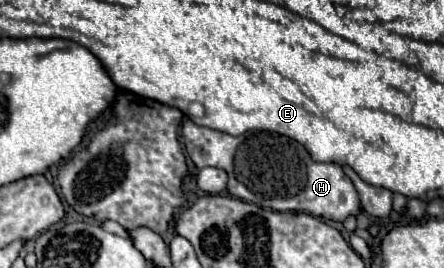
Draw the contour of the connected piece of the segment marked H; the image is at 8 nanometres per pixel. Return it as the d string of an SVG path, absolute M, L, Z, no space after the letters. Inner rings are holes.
M184 120L182 124L182 138L184 138L184 148L188 158L194 162L196 168L204 166L214 166L220 168L228 174L228 190L232 196L252 202L262 208L272 208L278 212L306 212L324 220L334 220L334 222L344 222L348 216L358 216L360 214L360 202L358 202L358 192L354 190L354 184L350 178L342 172L338 164L320 164L310 160L308 150L298 144L296 140L272 132L246 132L242 136L230 136L212 128L198 126L190 120Z

